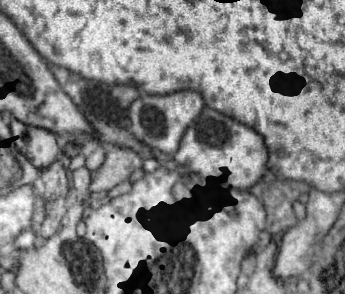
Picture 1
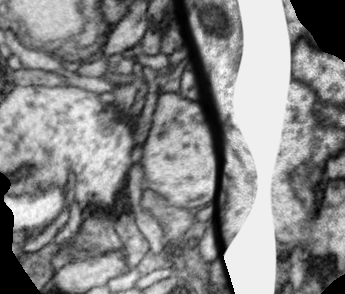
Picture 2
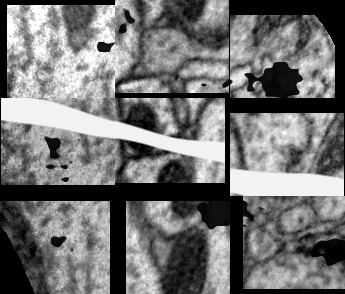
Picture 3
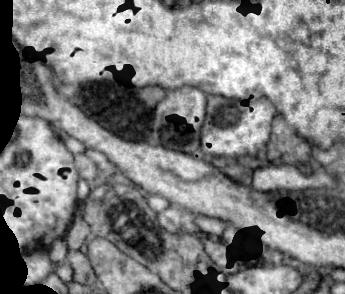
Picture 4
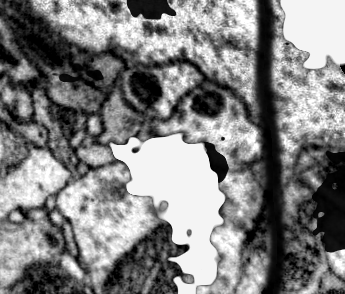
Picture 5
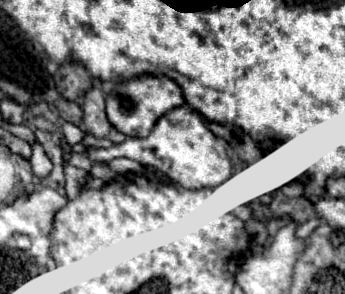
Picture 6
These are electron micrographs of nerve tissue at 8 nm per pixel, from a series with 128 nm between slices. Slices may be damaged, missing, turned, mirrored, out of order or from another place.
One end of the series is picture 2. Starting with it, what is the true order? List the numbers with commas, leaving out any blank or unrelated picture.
2, 6, 5, 1, 3, 4

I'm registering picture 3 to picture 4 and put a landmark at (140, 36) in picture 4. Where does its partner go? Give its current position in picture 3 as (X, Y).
(97, 283)

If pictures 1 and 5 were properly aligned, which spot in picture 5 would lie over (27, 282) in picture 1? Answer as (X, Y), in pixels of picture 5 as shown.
(12, 258)

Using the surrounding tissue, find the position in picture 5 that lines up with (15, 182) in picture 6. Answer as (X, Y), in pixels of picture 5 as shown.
(27, 158)

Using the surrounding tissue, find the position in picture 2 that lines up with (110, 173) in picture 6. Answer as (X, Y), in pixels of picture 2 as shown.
(132, 95)

